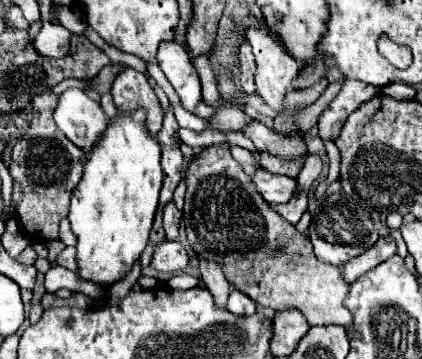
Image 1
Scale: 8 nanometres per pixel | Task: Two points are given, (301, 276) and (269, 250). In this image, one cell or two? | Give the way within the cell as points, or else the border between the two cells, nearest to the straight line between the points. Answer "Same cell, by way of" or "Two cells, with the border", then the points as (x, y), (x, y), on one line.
Same cell, by way of (279, 266)

